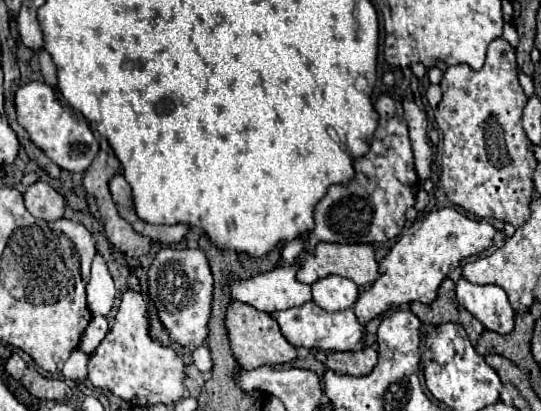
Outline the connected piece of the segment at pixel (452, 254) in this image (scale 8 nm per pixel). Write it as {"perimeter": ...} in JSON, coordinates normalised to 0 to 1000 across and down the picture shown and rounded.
{"perimeter":[[[810,509],[787,518],[780,533],[773,533],[721,606],[721,616],[702,640],[702,679],[665,713],[654,762],[669,791],[677,791],[684,776],[736,752],[747,737],[799,737],[810,718],[813,689],[850,645],[854,630],[876,625],[895,616],[909,601],[917,572],[917,552],[898,538],[869,533],[843,509]]]}

